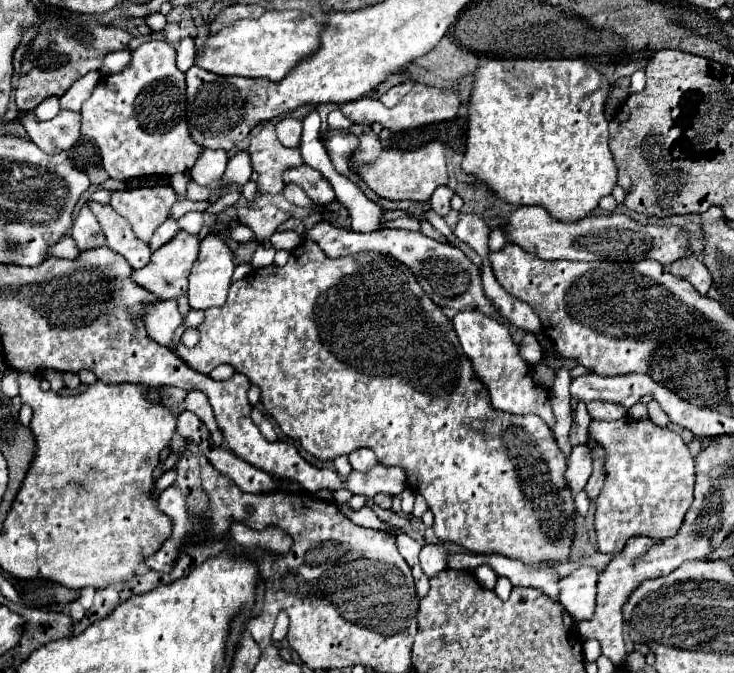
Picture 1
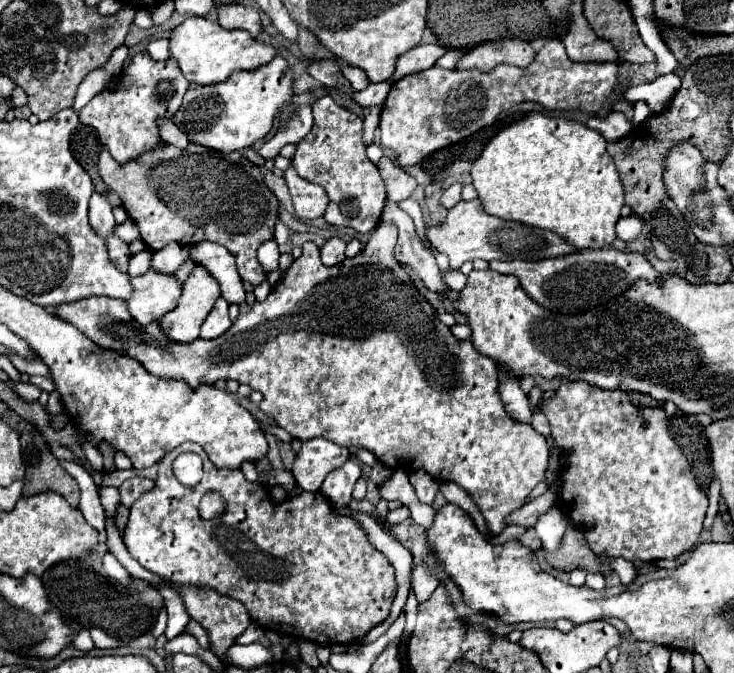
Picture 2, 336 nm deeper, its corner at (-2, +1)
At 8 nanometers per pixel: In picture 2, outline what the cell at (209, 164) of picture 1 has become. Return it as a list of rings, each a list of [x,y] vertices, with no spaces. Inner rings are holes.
[[[163,121],[161,123],[161,139],[165,139],[165,143],[175,145],[177,149],[185,149],[191,141],[187,139],[187,135],[183,135],[183,131],[179,131],[179,127],[175,127],[173,121]]]

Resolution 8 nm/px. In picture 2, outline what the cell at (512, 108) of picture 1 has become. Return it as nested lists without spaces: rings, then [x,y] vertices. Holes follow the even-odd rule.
[[[533,111],[491,137],[481,155],[473,161],[473,187],[489,215],[549,229],[579,249],[601,249],[615,239],[615,223],[625,205],[623,183],[613,157],[605,153],[605,145],[607,141],[597,131],[575,119],[547,117]]]

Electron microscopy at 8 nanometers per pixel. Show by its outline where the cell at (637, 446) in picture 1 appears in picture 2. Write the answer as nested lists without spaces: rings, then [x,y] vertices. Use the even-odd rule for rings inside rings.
[[[569,381],[557,389],[553,399],[545,399],[541,411],[551,423],[555,443],[565,449],[567,465],[563,475],[561,509],[569,521],[583,529],[593,553],[607,553],[627,561],[675,559],[697,545],[697,537],[707,513],[707,493],[695,481],[691,467],[667,431],[667,417],[657,407],[635,407],[625,391],[607,391],[585,381]]]

